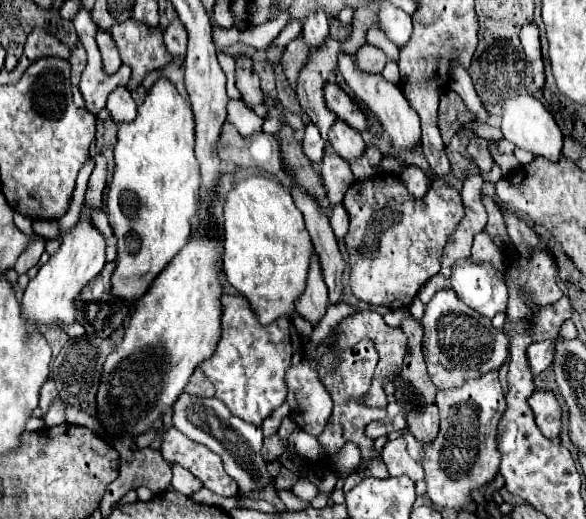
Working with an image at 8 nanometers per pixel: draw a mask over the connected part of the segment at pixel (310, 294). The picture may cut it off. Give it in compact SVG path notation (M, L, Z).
M314 253L310 259L310 273L306 279L304 293L296 299L296 311L308 319L312 325L316 325L328 307L328 287L324 283L322 267L318 263L318 255Z

